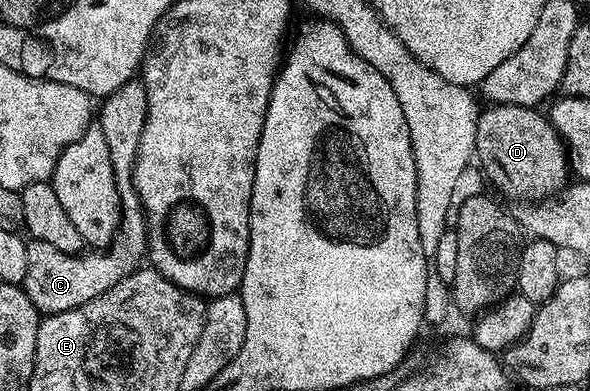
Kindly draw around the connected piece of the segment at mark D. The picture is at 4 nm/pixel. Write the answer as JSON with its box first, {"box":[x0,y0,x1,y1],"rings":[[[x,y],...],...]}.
{"box":[477,105,571,201],"rings":[[[489,105],[477,116],[477,150],[479,166],[488,182],[493,183],[513,201],[536,201],[556,196],[566,186],[565,174],[571,168],[567,158],[567,148],[552,123],[537,107],[519,105]]]}

